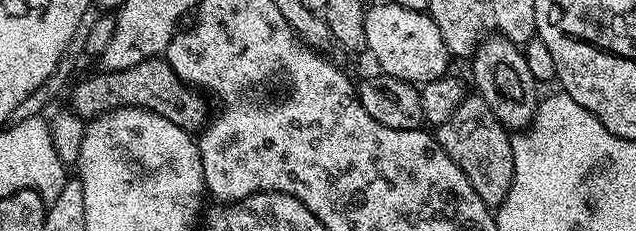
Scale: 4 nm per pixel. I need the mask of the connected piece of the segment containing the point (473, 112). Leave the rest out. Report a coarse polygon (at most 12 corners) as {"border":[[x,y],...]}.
{"border":[[476,93],[437,144],[491,209],[513,180],[513,144]]}

